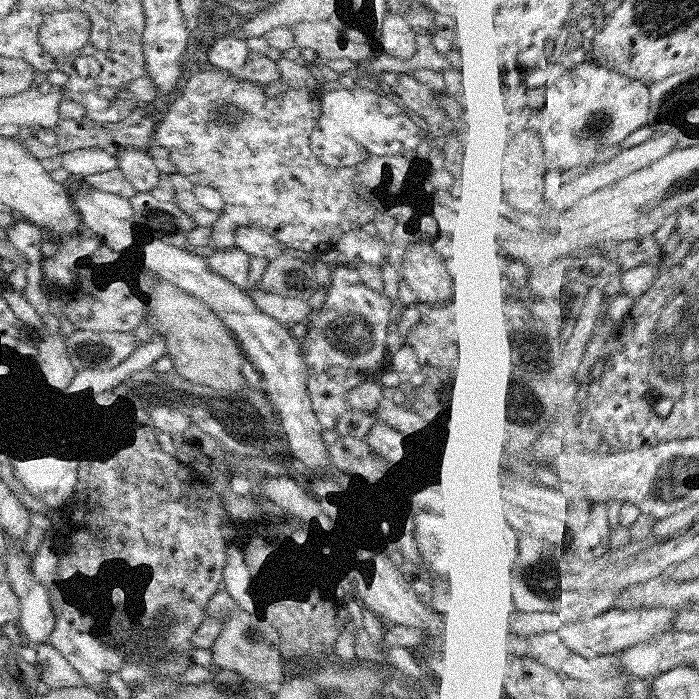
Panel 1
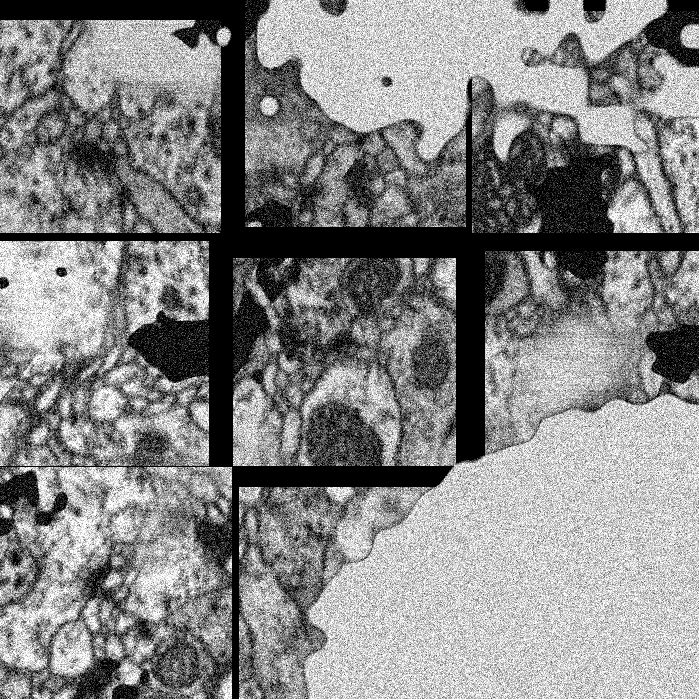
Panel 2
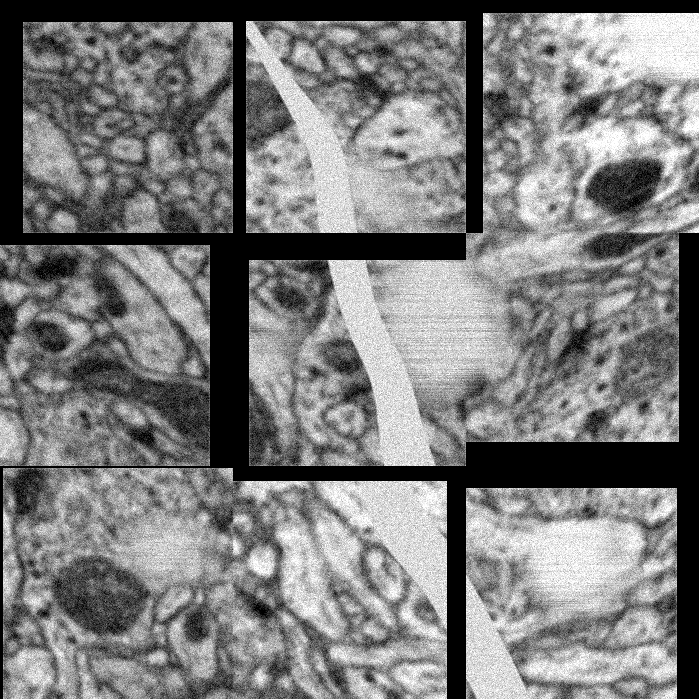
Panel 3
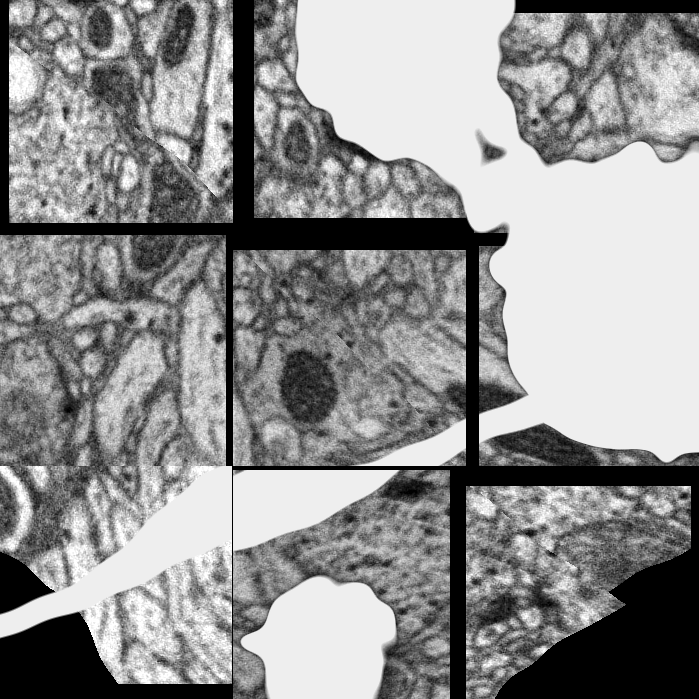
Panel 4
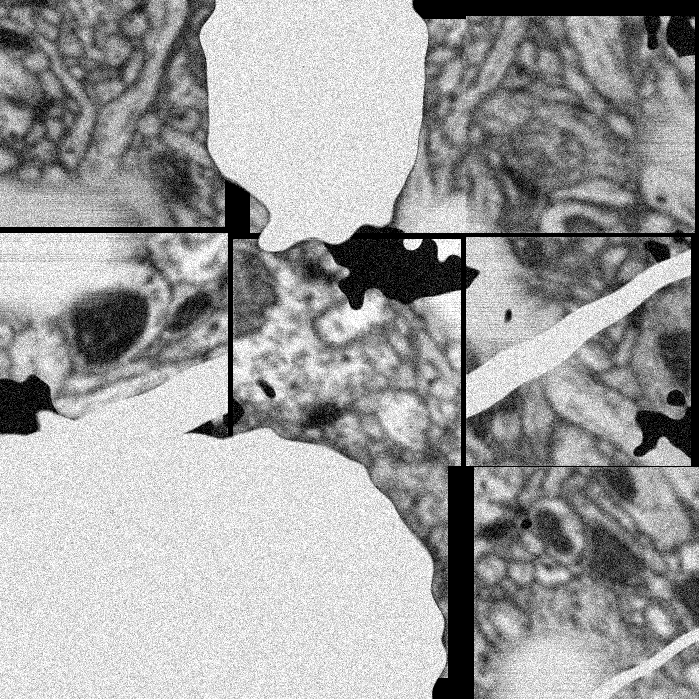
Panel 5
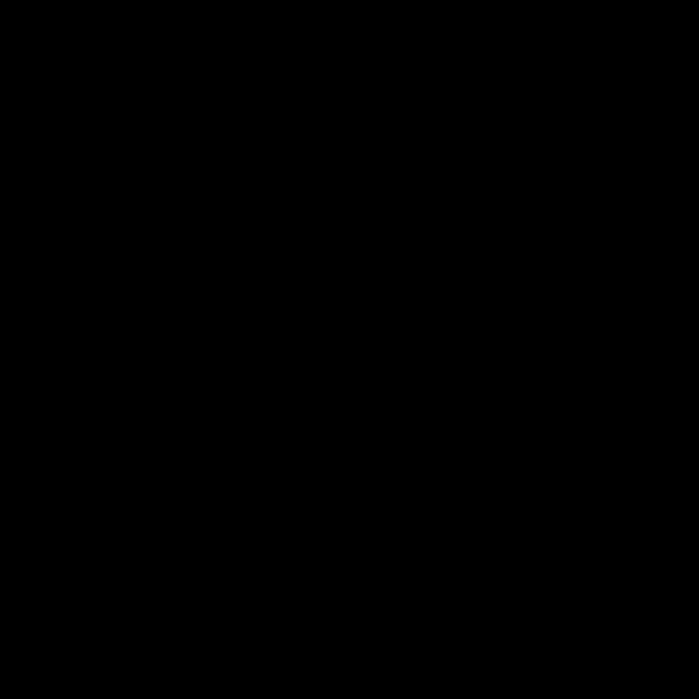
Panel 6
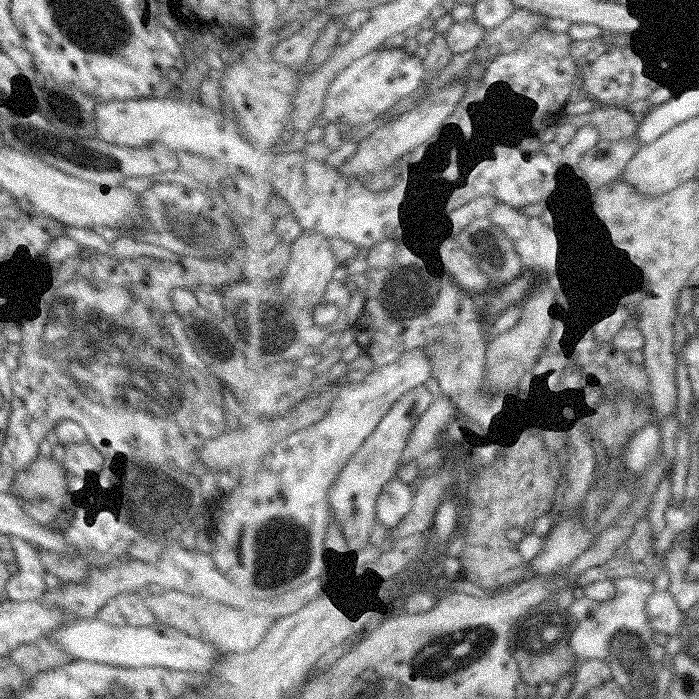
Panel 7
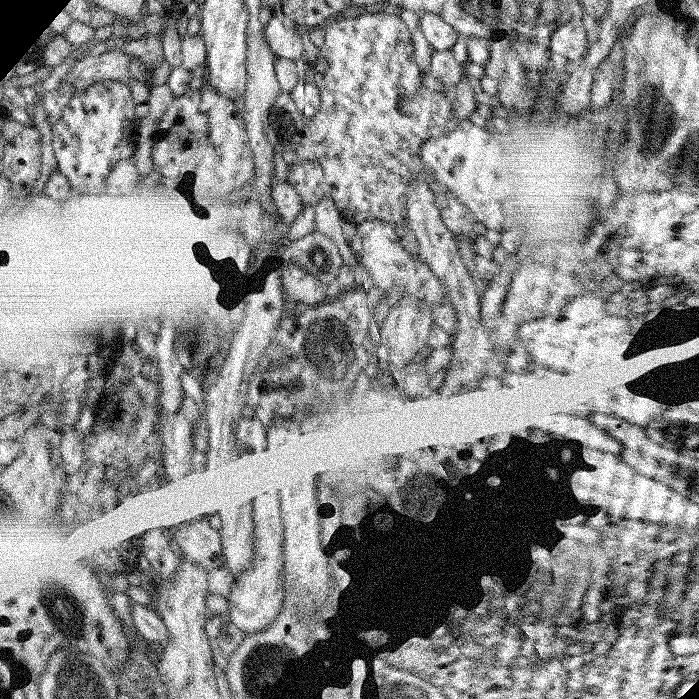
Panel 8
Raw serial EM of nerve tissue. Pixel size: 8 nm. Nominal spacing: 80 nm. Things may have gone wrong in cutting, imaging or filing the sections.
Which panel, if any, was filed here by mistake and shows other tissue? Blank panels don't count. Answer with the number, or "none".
2

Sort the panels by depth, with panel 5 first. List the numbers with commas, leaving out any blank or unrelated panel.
5, 4, 3, 1, 8, 7

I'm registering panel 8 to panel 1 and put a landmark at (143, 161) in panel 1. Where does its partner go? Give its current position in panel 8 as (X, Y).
(299, 31)

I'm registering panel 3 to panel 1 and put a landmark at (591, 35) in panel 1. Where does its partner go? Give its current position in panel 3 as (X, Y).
(649, 91)

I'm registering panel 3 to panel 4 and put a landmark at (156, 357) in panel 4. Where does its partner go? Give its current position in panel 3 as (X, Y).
(297, 512)

